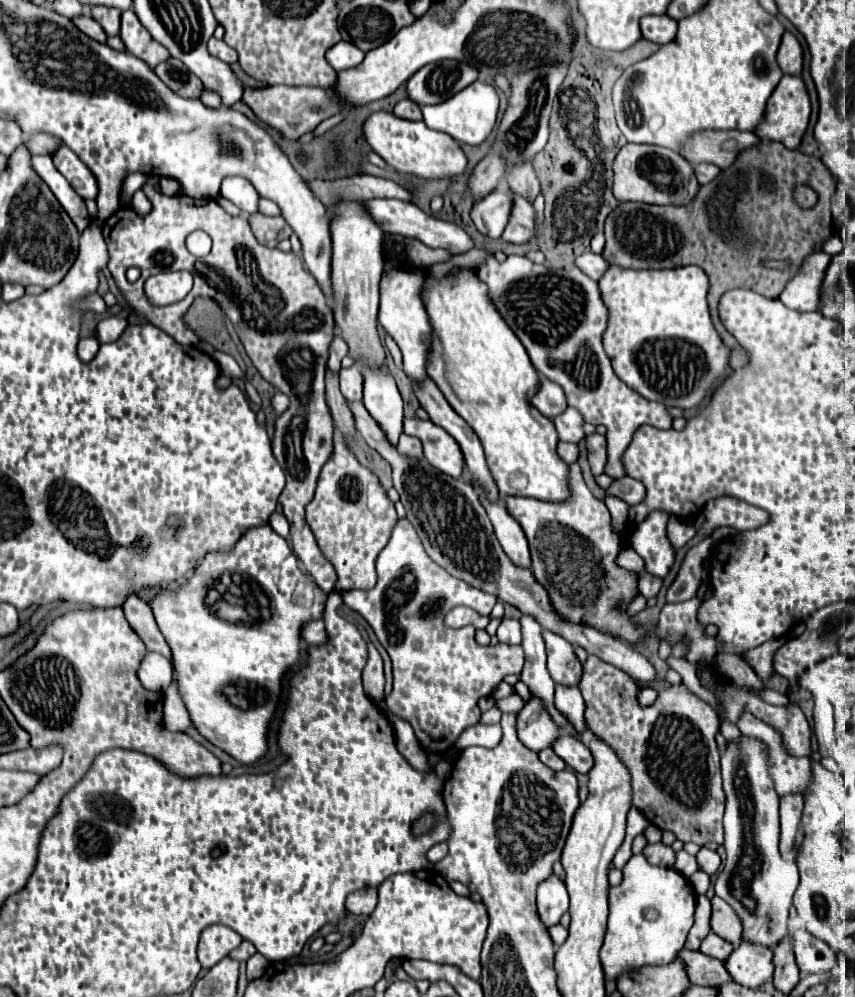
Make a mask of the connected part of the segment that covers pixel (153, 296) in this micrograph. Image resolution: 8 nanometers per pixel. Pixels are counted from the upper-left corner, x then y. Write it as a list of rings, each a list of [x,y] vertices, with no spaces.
[[[162,272],[146,280],[144,294],[154,306],[168,306],[174,300],[182,300],[192,290],[192,274],[182,272]]]

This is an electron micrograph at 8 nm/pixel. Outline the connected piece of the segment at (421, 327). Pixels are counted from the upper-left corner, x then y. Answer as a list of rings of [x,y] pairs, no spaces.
[[[398,268],[398,270],[384,272],[382,280],[380,280],[378,322],[398,344],[402,358],[404,358],[404,372],[412,380],[426,378],[426,352],[428,352],[428,342],[430,342],[430,334],[432,334],[428,314],[426,314],[422,298],[420,298],[422,284],[424,284],[422,272],[412,270],[412,268]]]

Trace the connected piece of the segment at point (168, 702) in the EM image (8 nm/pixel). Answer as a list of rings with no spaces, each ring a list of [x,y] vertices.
[[[172,680],[164,693],[163,725],[169,731],[190,732],[196,740],[202,740],[192,724],[188,722],[188,712],[184,710],[184,703],[180,698],[176,680]]]

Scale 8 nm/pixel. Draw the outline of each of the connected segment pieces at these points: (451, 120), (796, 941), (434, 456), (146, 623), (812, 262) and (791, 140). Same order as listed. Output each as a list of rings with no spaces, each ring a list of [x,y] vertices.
[[[472,82],[472,86],[460,90],[460,94],[454,94],[452,98],[434,104],[434,106],[424,106],[422,108],[424,114],[424,122],[428,128],[438,130],[438,132],[446,132],[450,134],[456,142],[460,144],[482,144],[496,122],[496,114],[498,114],[498,94],[494,90],[494,86],[484,84],[484,82]]]
[[[794,930],[790,934],[790,942],[800,972],[820,974],[830,972],[836,966],[836,952],[832,952],[828,944],[814,938],[806,930]]]
[[[410,418],[404,420],[404,434],[416,436],[424,446],[424,456],[436,470],[460,478],[464,470],[464,456],[456,440],[442,430],[440,426],[432,424],[430,420]]]
[[[130,594],[124,604],[122,610],[126,614],[128,624],[132,626],[132,630],[140,636],[140,640],[144,642],[148,652],[160,652],[162,656],[170,658],[170,650],[168,644],[164,642],[164,636],[160,634],[154,618],[152,618],[152,610],[150,606],[136,594]]]
[[[818,251],[810,254],[804,264],[800,266],[798,274],[792,276],[782,294],[778,296],[784,306],[788,308],[802,308],[802,310],[818,310],[820,308],[820,282],[831,261],[826,252]]]
[[[782,76],[780,84],[772,92],[772,96],[768,98],[764,118],[754,128],[754,134],[760,136],[760,138],[782,142],[786,148],[796,150],[804,132],[806,132],[808,118],[810,118],[810,100],[808,100],[808,92],[806,92],[806,86],[804,86],[802,78],[800,76]]]

